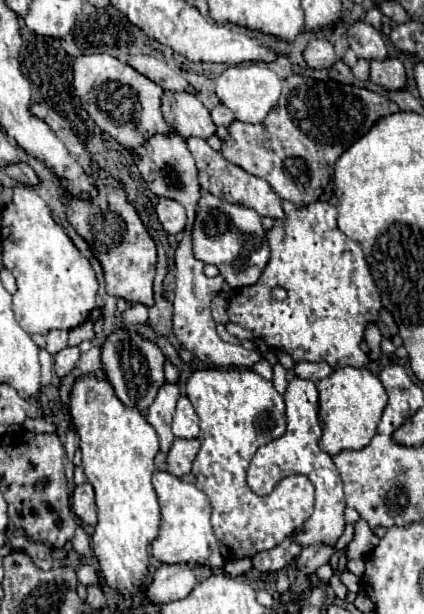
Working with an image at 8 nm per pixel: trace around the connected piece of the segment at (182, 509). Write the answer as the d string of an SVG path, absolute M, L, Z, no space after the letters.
M167 471L153 473L153 487L161 503L161 525L159 535L151 543L151 553L161 563L179 565L191 563L195 567L211 567L213 571L223 569L225 561L221 557L215 533L211 529L211 503L203 491L191 483L179 481Z

